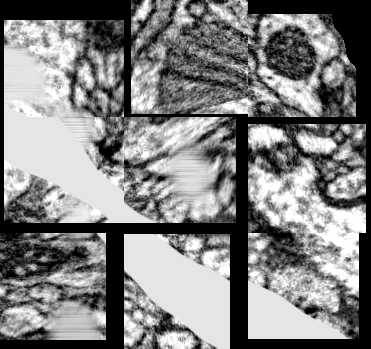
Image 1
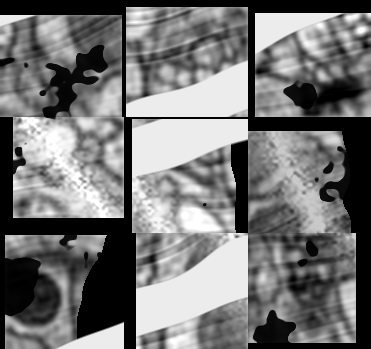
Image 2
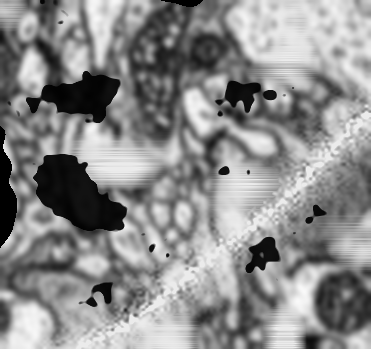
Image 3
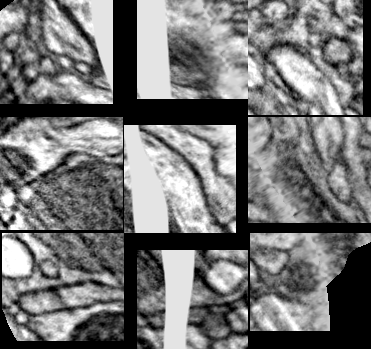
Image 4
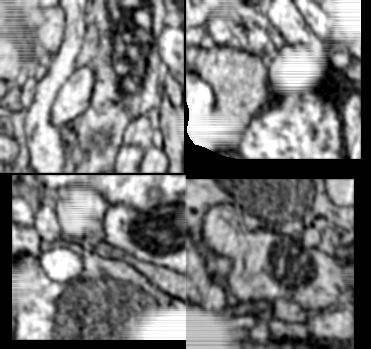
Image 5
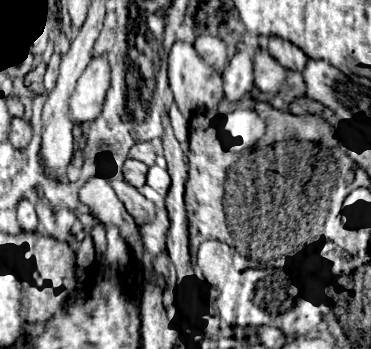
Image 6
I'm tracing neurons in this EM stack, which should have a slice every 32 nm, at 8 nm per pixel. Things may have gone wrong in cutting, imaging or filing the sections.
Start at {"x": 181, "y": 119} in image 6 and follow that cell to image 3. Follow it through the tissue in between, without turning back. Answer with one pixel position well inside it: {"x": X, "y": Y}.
{"x": 197, "y": 147}

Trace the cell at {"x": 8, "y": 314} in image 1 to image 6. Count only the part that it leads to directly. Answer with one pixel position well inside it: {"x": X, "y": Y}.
{"x": 78, "y": 3}

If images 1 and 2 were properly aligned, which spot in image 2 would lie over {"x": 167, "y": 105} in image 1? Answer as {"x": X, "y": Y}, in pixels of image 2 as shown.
{"x": 205, "y": 246}

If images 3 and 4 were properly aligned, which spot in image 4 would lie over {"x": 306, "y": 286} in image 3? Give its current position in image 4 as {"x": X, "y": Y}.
{"x": 41, "y": 158}

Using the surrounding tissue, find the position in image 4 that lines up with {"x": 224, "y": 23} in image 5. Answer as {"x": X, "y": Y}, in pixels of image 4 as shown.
{"x": 277, "y": 17}

